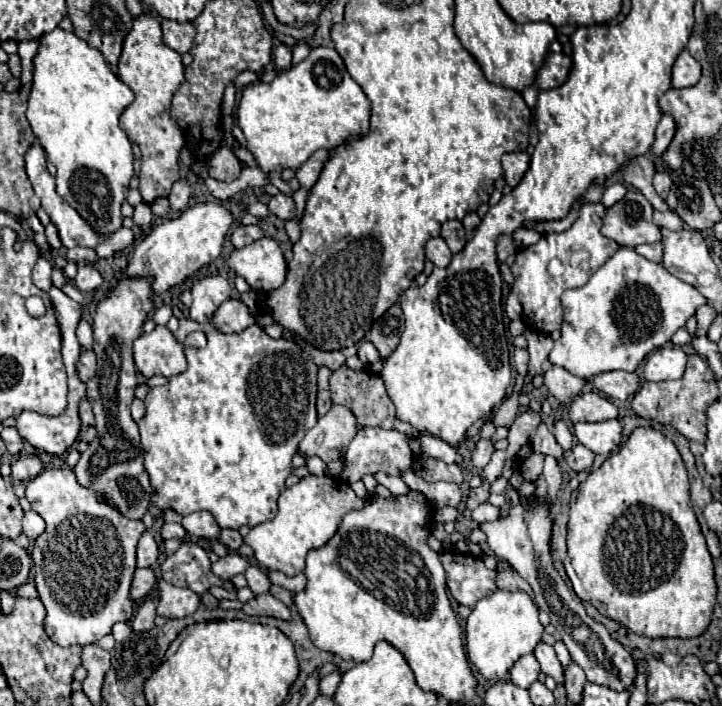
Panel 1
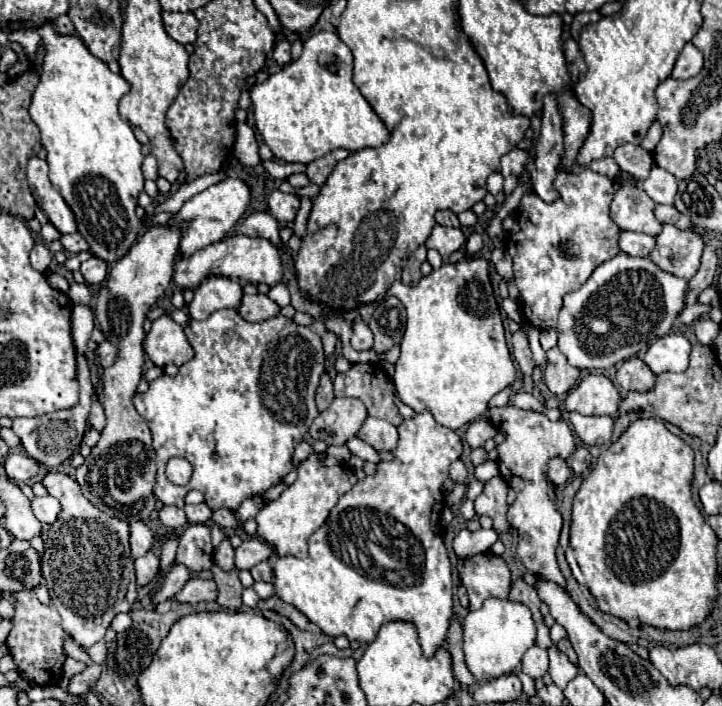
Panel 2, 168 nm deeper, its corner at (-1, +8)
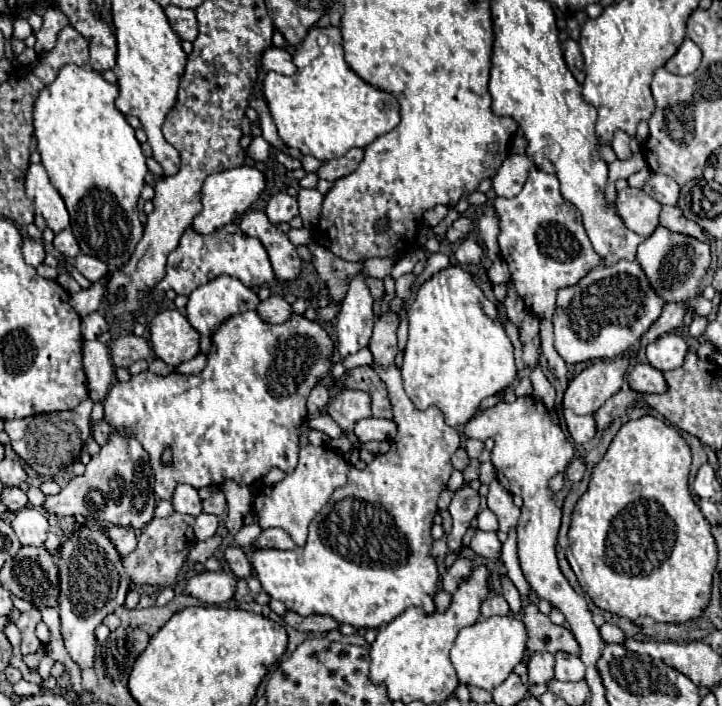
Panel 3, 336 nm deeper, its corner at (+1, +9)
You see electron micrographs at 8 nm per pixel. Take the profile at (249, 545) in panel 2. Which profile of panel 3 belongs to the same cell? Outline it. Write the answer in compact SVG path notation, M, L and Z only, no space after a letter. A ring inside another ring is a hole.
M269 528L269 530L263 530L259 538L255 538L249 546L245 546L243 552L251 554L255 550L293 550L293 548L295 544L289 538L289 534L285 534L285 530Z

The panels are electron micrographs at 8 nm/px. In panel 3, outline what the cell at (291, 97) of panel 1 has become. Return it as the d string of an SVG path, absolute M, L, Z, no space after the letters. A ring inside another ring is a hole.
M335 26L329 28L311 28L305 36L305 40L297 46L297 52L293 56L293 62L297 66L297 74L285 76L277 72L267 72L263 80L263 94L269 104L271 118L279 130L279 138L285 146L297 148L301 154L309 154L317 160L329 160L339 158L351 148L365 148L375 138L391 132L399 124L399 106L397 100L381 92L369 84L365 84L343 60L343 44L341 44L341 32ZM319 36L327 38L325 46L319 46Z

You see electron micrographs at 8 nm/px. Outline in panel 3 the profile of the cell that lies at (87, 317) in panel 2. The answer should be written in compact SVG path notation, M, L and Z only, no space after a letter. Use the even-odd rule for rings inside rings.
M83 342L83 368L89 382L89 396L93 400L105 400L111 380L113 380L113 364L109 358L109 350L101 342Z

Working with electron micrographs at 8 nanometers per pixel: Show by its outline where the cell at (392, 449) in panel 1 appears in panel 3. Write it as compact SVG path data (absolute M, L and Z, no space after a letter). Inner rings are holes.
M365 418L359 420L355 426L355 436L361 442L369 440L393 440L397 434L397 426L393 420L379 420L379 418Z

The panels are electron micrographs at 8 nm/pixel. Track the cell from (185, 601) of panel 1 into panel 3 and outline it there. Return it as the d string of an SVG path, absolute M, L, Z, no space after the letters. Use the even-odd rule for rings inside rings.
M201 572L189 578L187 594L203 604L223 604L233 598L237 578L231 572Z

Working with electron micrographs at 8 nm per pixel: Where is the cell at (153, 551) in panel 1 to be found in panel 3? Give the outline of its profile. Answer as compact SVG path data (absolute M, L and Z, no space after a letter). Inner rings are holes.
M109 526L107 534L109 534L109 538L113 538L113 542L117 546L117 552L121 556L127 556L127 554L131 554L137 548L137 534L131 528Z

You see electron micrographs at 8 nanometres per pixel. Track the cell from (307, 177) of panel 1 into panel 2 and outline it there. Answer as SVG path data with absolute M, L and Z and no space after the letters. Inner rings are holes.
M337 149L337 151L331 151L329 155L325 155L325 157L321 157L321 159L311 161L311 163L307 165L307 177L311 179L311 183L323 185L323 183L327 181L327 177L331 175L333 167L335 167L339 161L347 159L349 155L351 155L351 153L345 151L345 149Z

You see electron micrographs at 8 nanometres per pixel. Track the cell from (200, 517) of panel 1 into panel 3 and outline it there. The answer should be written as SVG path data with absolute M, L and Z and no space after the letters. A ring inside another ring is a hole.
M179 484L175 488L175 494L173 494L173 508L175 512L181 512L181 514L189 514L189 516L199 516L203 514L203 508L201 508L201 498L197 494L195 488L187 486L187 484Z

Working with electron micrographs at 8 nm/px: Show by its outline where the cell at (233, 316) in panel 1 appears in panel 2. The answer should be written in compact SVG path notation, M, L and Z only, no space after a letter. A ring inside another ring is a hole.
M245 295L241 307L237 309L239 315L247 321L267 321L275 315L279 315L279 305L275 301L271 301L267 295Z

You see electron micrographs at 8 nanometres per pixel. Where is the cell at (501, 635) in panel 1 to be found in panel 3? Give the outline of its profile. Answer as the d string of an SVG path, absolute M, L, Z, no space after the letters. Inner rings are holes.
M517 614L479 618L473 626L459 632L455 646L451 650L451 662L457 670L461 684L473 684L485 690L499 686L513 668L523 660L527 652L527 626Z

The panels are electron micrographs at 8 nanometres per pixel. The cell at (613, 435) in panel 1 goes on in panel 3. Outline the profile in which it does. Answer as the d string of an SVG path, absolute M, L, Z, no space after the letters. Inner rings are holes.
M565 410L565 422L567 422L567 430L573 438L575 444L591 444L595 434L597 434L597 422L595 416L579 416L573 410Z

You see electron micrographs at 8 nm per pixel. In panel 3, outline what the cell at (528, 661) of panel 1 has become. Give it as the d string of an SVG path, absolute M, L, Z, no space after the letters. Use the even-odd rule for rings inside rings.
M535 652L529 656L527 662L527 672L529 672L529 682L531 684L547 684L553 680L553 654L549 652Z

